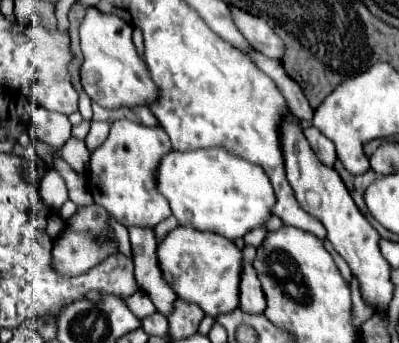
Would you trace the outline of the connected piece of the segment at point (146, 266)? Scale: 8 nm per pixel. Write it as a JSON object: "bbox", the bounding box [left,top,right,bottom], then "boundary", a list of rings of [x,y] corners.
{"bbox":[130,226,176,316],"boundary":[[[132,226],[130,230],[130,242],[132,242],[132,260],[134,260],[134,274],[138,280],[140,290],[144,290],[150,300],[154,302],[156,310],[164,316],[172,312],[172,306],[176,302],[176,294],[172,288],[162,280],[158,258],[156,258],[156,234],[152,228],[144,230],[140,226]]]}

